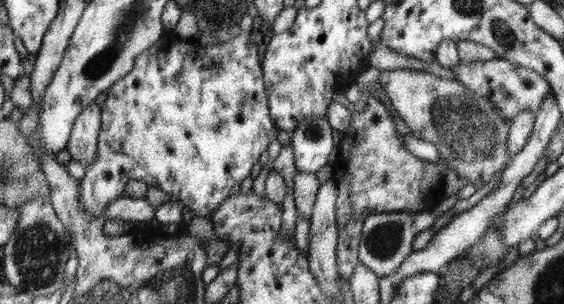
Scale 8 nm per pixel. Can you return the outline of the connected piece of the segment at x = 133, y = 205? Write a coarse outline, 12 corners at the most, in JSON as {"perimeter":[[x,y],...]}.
{"perimeter":[[121,196],[102,214],[116,221],[153,223],[155,209],[146,197]]}

